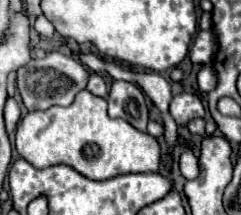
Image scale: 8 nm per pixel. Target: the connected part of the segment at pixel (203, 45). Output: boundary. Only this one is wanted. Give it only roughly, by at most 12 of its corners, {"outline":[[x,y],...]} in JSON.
{"outline":[[200,31],[192,49],[192,63],[210,63],[216,49],[214,33]]}

